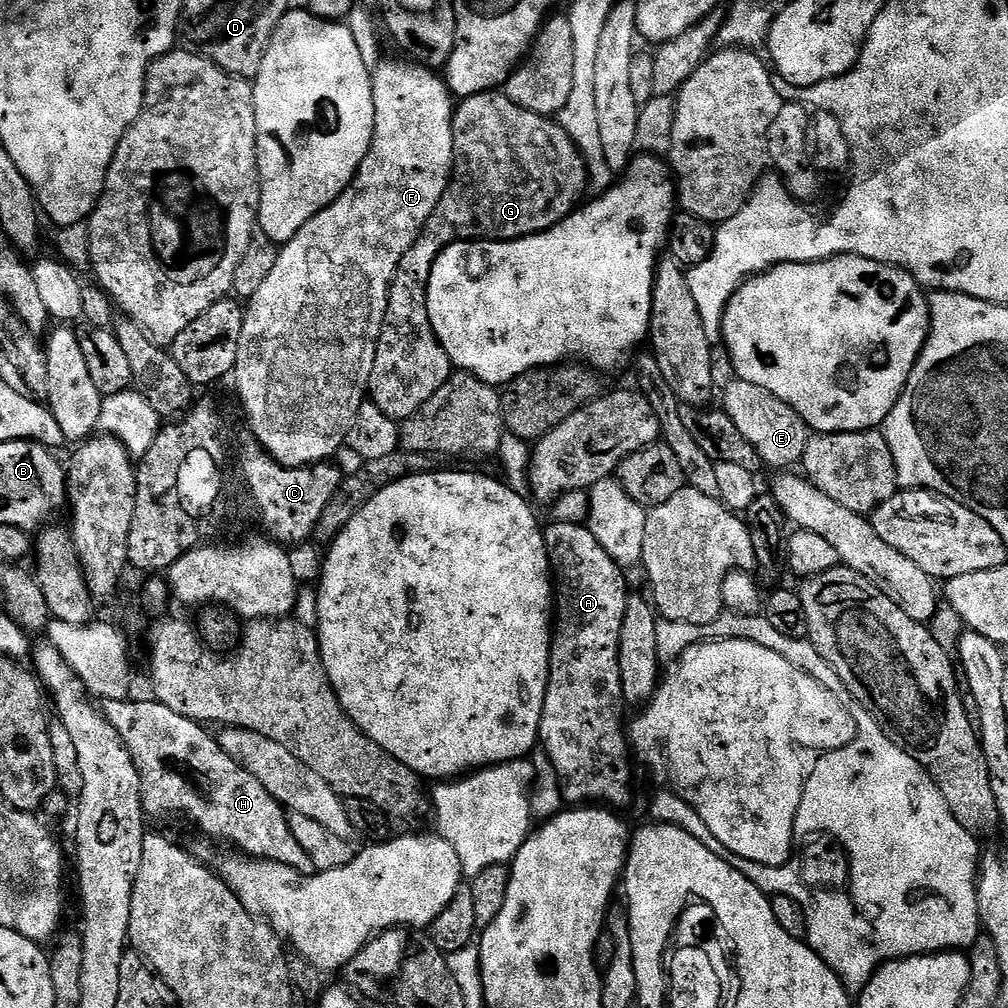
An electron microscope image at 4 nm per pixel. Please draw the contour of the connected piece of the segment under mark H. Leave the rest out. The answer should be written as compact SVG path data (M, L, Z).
M132 698L127 700L105 700L102 704L102 713L122 734L122 742L130 750L134 758L134 766L138 770L140 779L140 795L144 797L144 811L149 817L164 816L167 812L177 812L180 816L185 816L190 823L196 828L201 828L205 832L207 839L212 842L216 840L225 840L225 845L239 850L246 856L259 858L262 860L273 860L279 864L290 866L299 872L311 873L313 871L310 858L294 839L294 834L288 825L289 813L283 804L280 804L226 750L222 750L217 737L212 736L205 725L200 724L197 720L182 718L182 714L174 714L170 706L161 704L155 698L140 700L135 704Z

